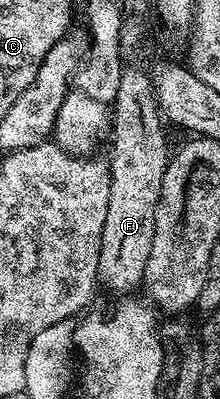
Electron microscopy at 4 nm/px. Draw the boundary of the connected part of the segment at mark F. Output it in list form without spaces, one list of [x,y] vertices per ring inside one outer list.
[[[124,65],[119,78],[119,88],[111,108],[111,154],[107,156],[109,166],[109,185],[111,186],[107,200],[106,221],[103,224],[103,236],[100,239],[99,270],[100,285],[109,288],[119,296],[142,285],[145,277],[147,257],[154,241],[155,210],[158,209],[159,192],[162,190],[170,151],[167,150],[167,138],[162,115],[155,98],[152,77],[137,66]]]

